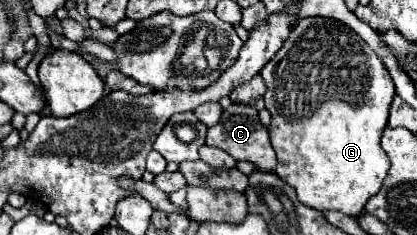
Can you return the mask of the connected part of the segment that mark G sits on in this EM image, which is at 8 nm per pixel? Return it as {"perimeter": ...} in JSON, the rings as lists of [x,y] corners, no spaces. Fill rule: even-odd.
{"perimeter":[[[303,18],[279,52],[263,66],[261,78],[267,86],[265,108],[271,112],[271,144],[277,152],[275,174],[297,190],[301,204],[319,212],[339,210],[345,216],[359,218],[367,200],[383,186],[391,166],[379,140],[387,126],[395,86],[379,56],[345,24],[331,18]]]}

